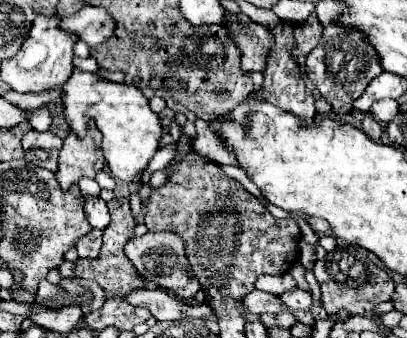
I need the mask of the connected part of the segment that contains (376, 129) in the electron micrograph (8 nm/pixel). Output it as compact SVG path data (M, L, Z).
M364 117L362 119L362 131L370 137L370 139L374 139L374 141L378 141L380 137L382 137L382 125L376 121L376 119L372 119L372 117Z

